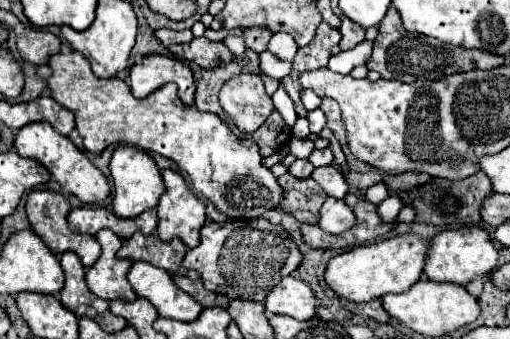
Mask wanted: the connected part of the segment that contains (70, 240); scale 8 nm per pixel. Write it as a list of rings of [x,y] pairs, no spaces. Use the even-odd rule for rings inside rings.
[[[30,191],[28,197],[26,197],[26,215],[28,215],[28,221],[30,221],[30,227],[34,229],[36,235],[40,235],[40,239],[48,245],[48,249],[60,257],[60,253],[66,253],[66,251],[74,251],[82,265],[84,267],[90,267],[96,263],[98,255],[100,255],[100,245],[96,241],[96,237],[92,235],[80,235],[80,233],[72,233],[68,229],[68,213],[70,213],[70,203],[68,199],[62,195],[62,193],[54,193],[54,191]]]

